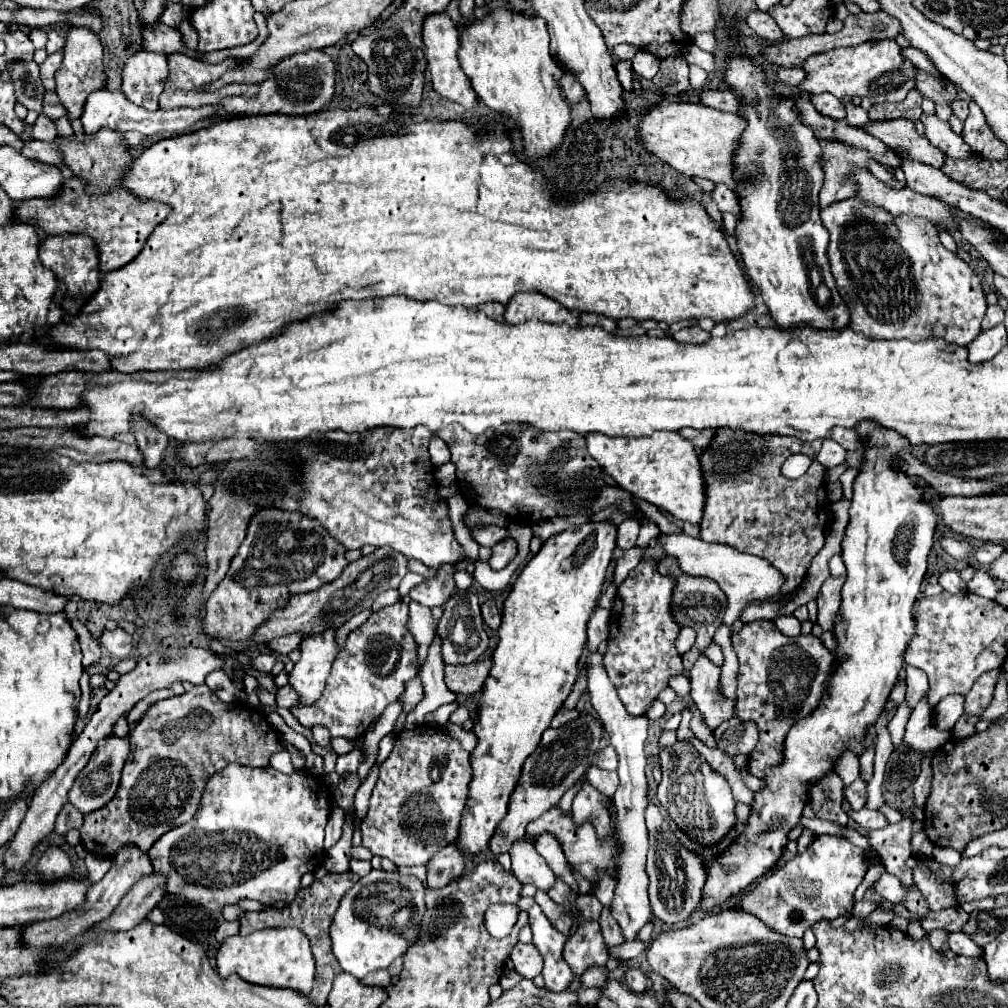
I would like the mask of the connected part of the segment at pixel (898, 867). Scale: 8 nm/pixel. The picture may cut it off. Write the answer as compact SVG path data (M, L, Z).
M905 818L899 824L871 830L867 838L871 842L871 848L879 854L885 870L895 874L909 886L911 870L905 866L905 860L911 856L911 820Z

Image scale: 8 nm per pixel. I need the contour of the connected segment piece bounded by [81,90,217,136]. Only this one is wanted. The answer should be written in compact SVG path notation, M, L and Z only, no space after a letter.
M99 90L93 92L87 98L85 104L85 112L81 116L85 134L95 134L101 128L111 128L115 132L127 132L127 130L137 130L145 136L153 136L153 134L161 134L161 132L181 132L191 128L193 124L197 124L199 120L211 116L217 108L179 108L179 110L157 110L157 112L149 112L143 110L141 106L135 106L133 102L129 102L125 98L123 92L111 92L111 90Z

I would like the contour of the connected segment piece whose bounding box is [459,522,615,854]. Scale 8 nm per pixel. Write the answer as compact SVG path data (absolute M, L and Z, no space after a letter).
M587 522L579 528L569 528L543 542L539 554L535 554L523 572L517 576L505 606L499 626L499 644L493 650L493 666L485 680L479 716L473 732L479 738L475 752L471 754L473 780L467 810L463 810L463 826L459 830L459 848L477 854L487 848L495 826L507 814L507 802L519 782L519 770L529 754L537 748L541 734L549 728L551 718L563 706L569 696L575 678L579 674L577 662L587 642L587 622L597 608L597 598L603 588L605 572L615 550L615 526L609 522Z

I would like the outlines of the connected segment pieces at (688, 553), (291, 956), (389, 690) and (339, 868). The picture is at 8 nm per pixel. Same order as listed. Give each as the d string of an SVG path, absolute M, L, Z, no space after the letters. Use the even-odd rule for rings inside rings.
M685 532L679 534L659 534L659 542L663 546L663 552L667 556L673 556L679 562L679 568L689 574L689 576L705 576L711 578L719 584L719 588L725 592L727 600L729 600L729 608L727 614L723 618L725 626L733 626L733 622L737 620L739 612L753 604L753 602L765 602L773 596L779 594L781 584L783 584L783 576L779 574L779 570L775 570L767 560L763 558L755 558L751 554L743 554L737 552L735 548L727 546L727 544L709 544L701 538L691 538Z
M265 928L265 930L257 930L249 934L247 938L243 936L227 938L217 952L217 972L221 978L229 978L231 974L237 974L239 978L251 984L261 984L261 986L271 986L271 988L291 988L305 996L311 992L311 986L315 982L315 958L311 954L309 940L303 932L295 928Z
M397 602L381 608L367 618L363 626L353 630L347 638L347 648L337 654L323 696L315 706L291 710L303 726L325 726L331 736L355 740L363 736L373 722L383 714L385 706L395 702L407 680L415 678L417 670L417 644L407 630L407 604Z
M345 816L345 828L341 840L325 854L325 866L329 872L347 872L351 860L351 836L353 836L353 820Z

